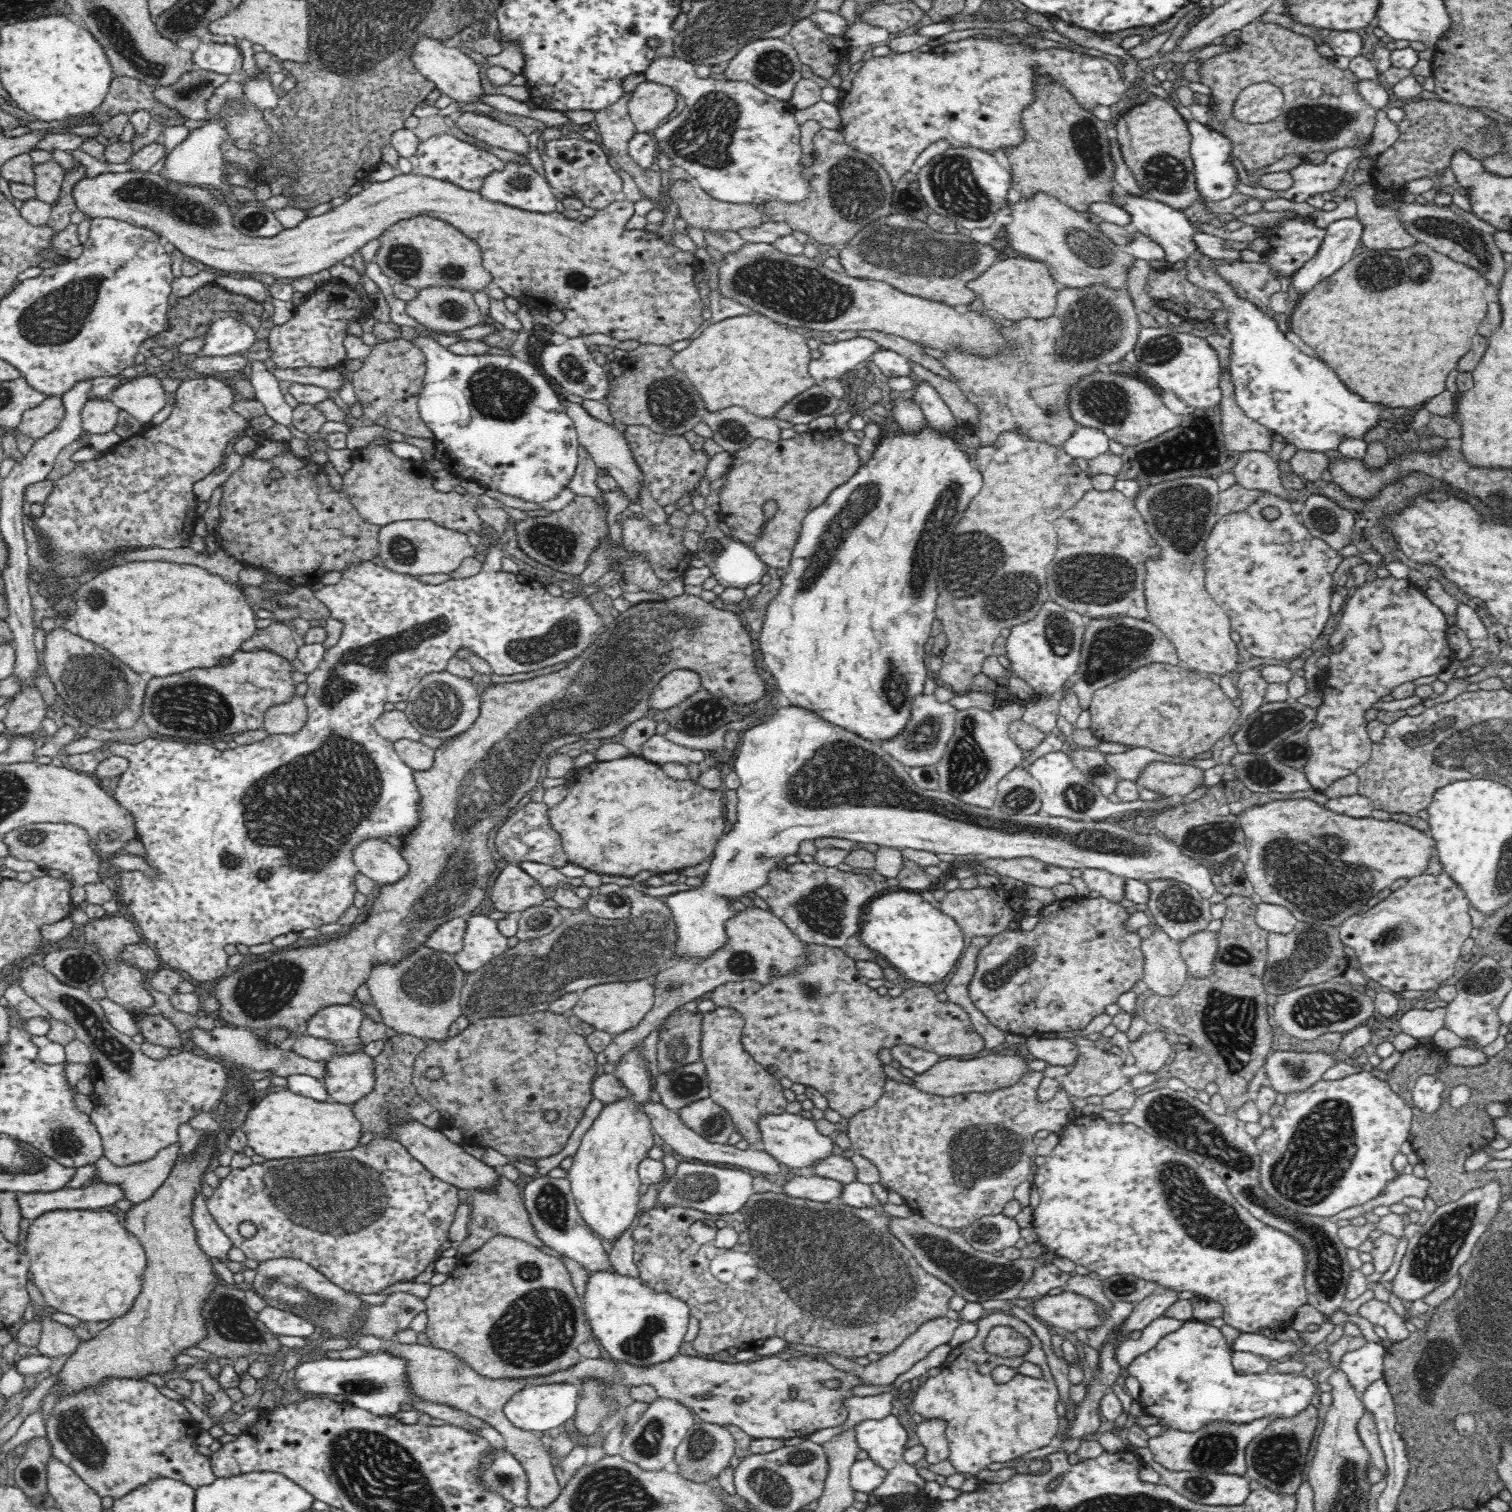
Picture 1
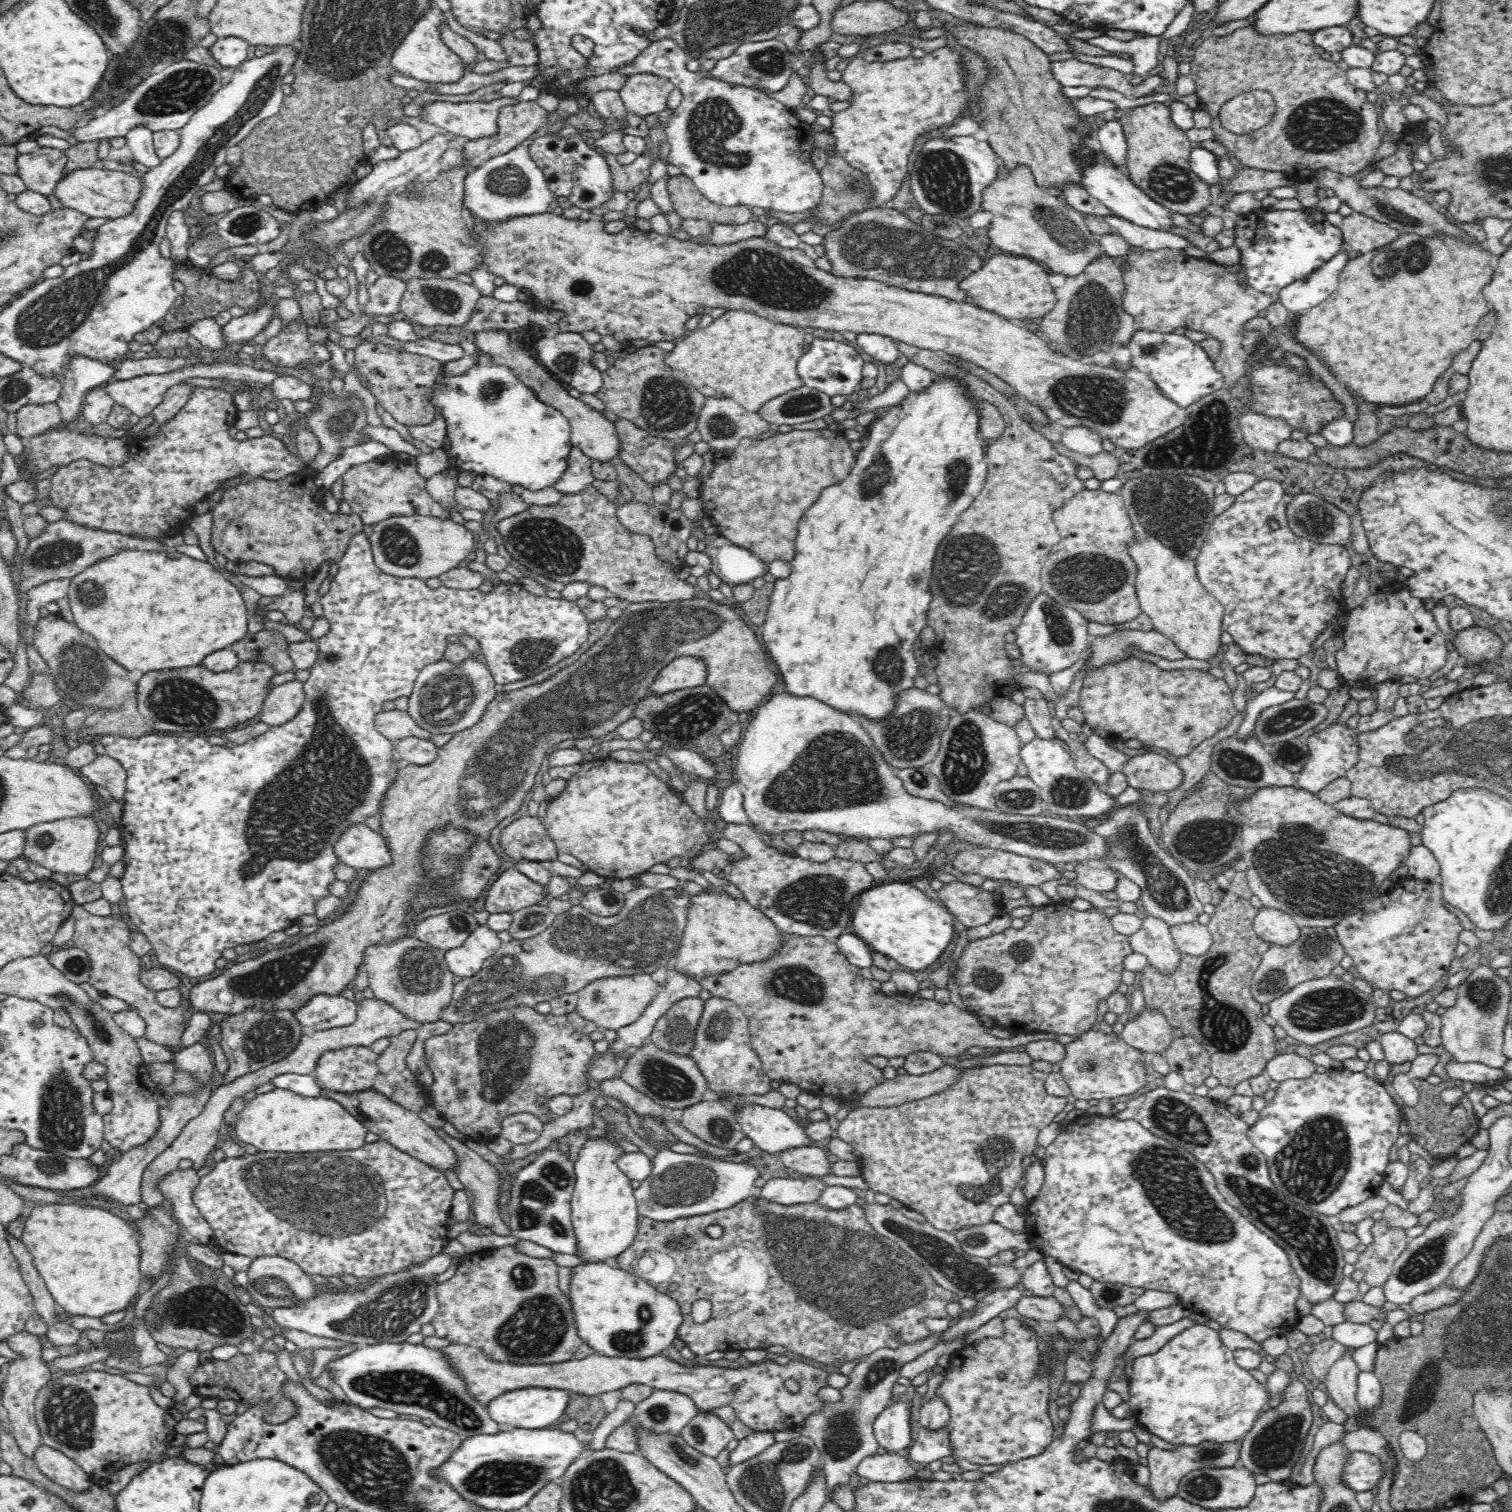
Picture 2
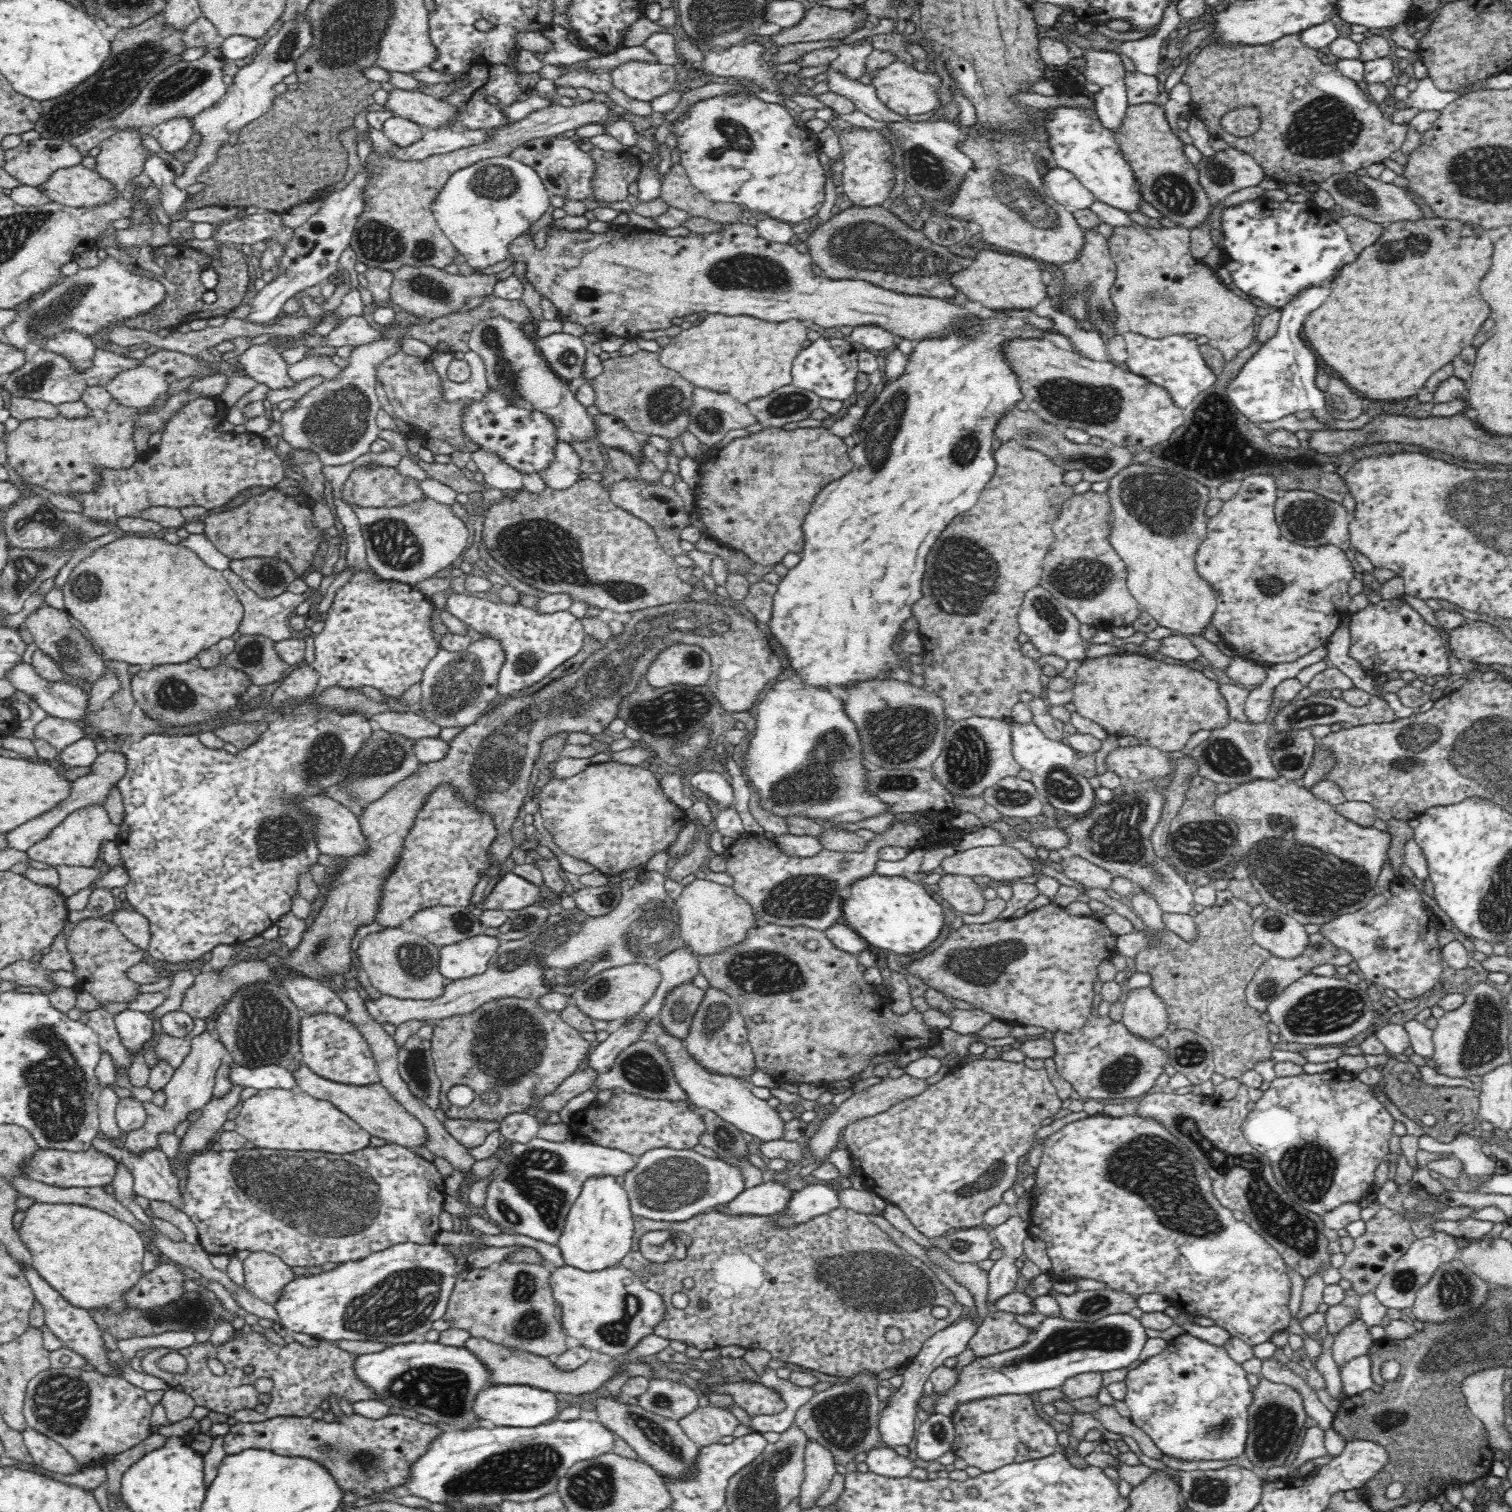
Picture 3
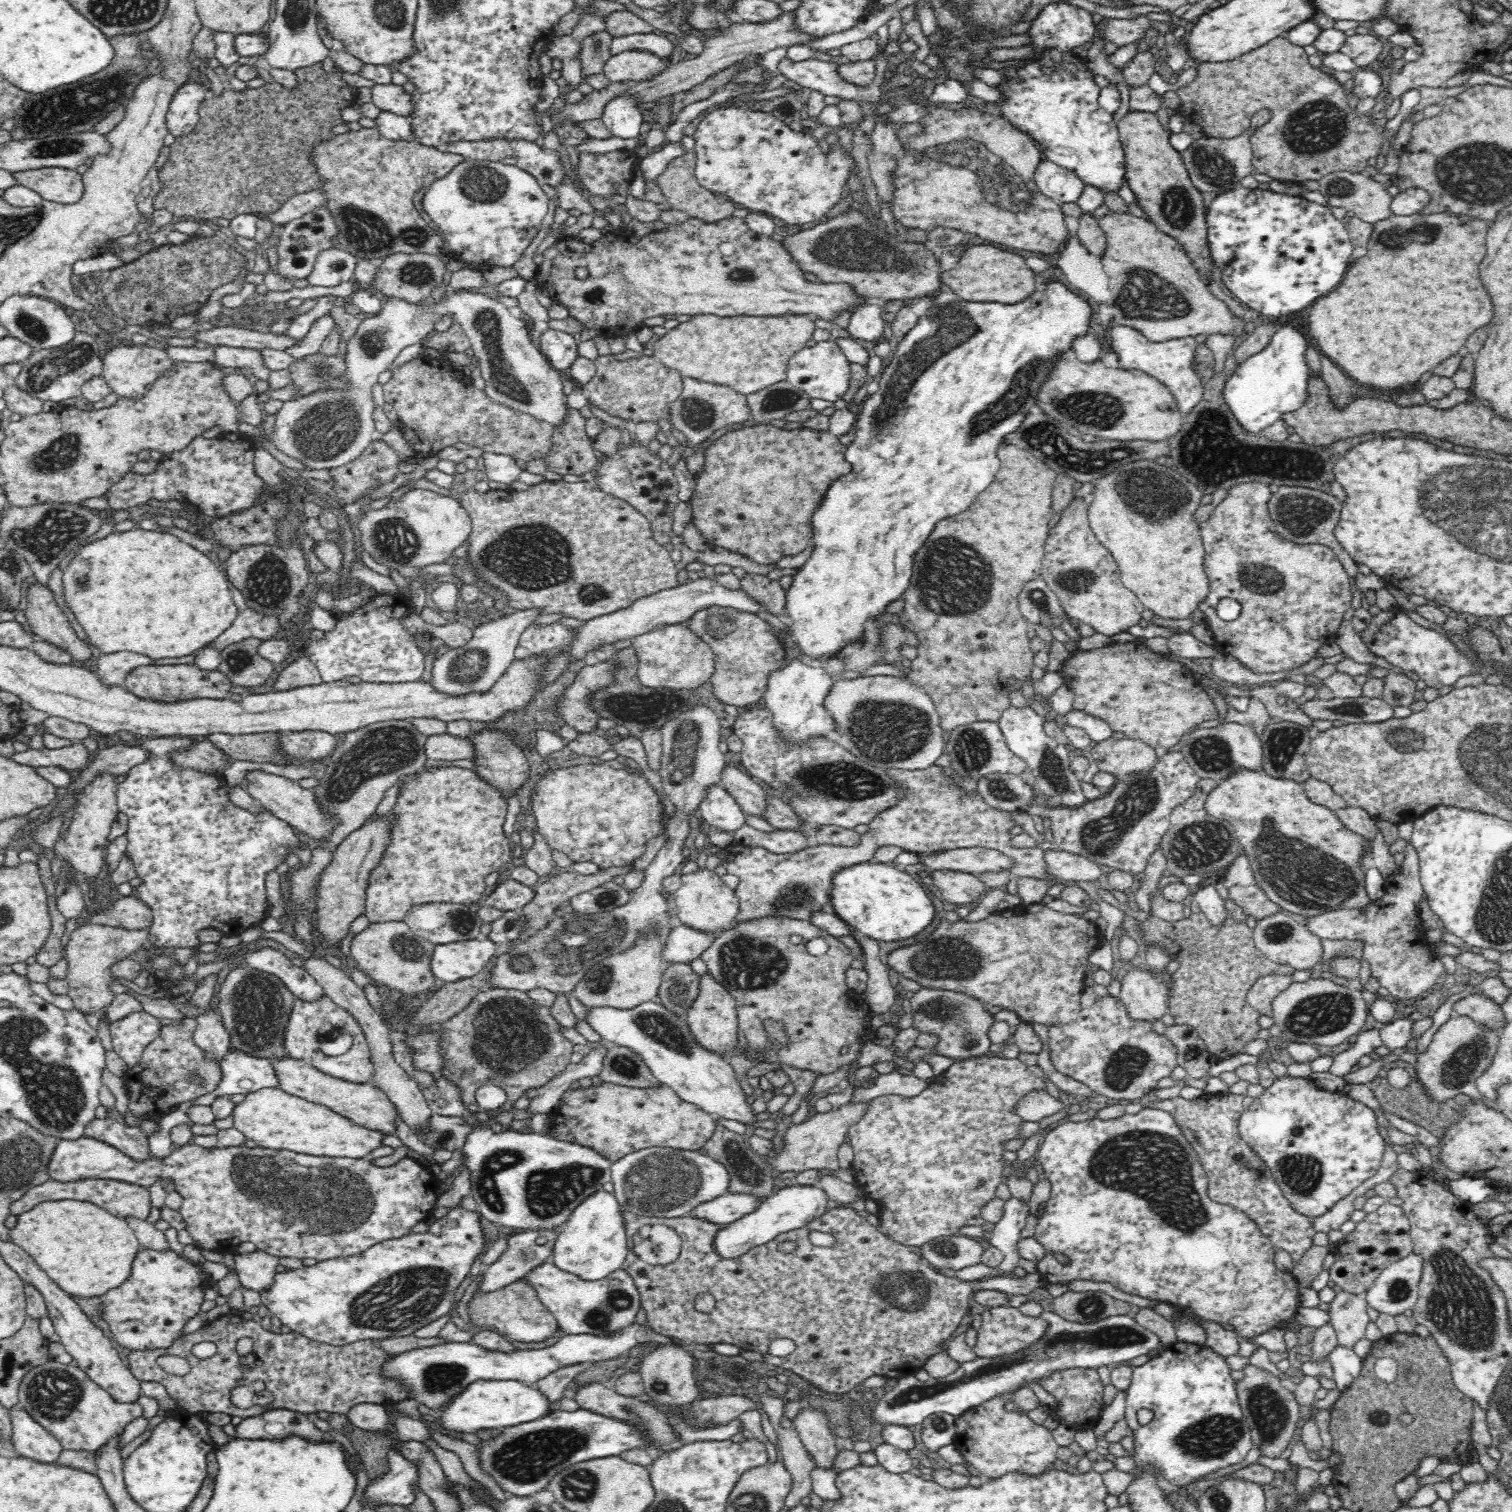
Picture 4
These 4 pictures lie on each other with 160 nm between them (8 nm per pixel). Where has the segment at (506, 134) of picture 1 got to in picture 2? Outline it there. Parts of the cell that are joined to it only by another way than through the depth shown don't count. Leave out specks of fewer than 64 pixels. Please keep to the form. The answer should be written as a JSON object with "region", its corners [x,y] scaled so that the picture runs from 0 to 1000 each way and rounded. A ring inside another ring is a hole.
{"region":[[[333,63],[330,65],[323,67],[319,67],[284,67],[278,70],[278,77],[280,77],[284,81],[292,84],[295,88],[302,90],[308,90],[310,93],[317,93],[317,91],[324,91],[329,89],[329,73],[333,70],[340,70],[345,67],[341,67],[341,64]]]}

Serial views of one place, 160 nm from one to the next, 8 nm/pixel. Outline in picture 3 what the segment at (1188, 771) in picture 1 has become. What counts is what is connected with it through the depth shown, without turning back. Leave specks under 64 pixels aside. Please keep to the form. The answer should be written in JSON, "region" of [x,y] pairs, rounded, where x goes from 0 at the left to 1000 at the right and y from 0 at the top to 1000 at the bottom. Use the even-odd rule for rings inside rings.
{"region":[[[753,492],[746,494],[738,494],[731,499],[731,505],[732,509],[737,511],[741,515],[747,515],[749,517],[753,519],[758,517],[763,517],[763,515],[769,515],[774,512],[774,505],[772,498],[760,493]]]}

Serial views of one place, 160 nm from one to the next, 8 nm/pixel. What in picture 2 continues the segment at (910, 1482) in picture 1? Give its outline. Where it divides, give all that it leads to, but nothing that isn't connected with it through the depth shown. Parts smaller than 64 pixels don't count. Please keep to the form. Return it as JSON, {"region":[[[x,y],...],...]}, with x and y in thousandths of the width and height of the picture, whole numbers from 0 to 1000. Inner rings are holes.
{"region":[[[596,926],[586,931],[577,940],[577,949],[587,962],[594,961],[603,955],[602,950],[603,926]]]}

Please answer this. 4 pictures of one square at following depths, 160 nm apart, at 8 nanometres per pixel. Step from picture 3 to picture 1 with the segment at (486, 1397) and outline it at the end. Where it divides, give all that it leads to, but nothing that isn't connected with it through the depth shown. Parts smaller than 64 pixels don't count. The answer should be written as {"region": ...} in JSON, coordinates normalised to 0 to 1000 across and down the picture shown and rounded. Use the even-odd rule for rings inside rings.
{"region":[[[366,914],[366,915],[350,916],[345,918],[333,930],[333,934],[339,942],[345,946],[359,947],[362,949],[365,944],[372,943],[374,939],[381,937],[384,918],[382,915]]]}

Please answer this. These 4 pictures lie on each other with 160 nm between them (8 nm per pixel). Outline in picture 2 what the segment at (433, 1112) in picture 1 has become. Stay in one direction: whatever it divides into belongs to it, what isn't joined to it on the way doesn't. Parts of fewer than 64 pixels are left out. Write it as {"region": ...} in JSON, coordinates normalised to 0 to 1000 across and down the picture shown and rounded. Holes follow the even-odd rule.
{"region":[[[275,680],[270,681],[258,686],[255,694],[249,698],[251,706],[245,721],[257,728],[276,736],[284,731],[275,718],[274,711],[269,704],[269,700],[275,689]]]}

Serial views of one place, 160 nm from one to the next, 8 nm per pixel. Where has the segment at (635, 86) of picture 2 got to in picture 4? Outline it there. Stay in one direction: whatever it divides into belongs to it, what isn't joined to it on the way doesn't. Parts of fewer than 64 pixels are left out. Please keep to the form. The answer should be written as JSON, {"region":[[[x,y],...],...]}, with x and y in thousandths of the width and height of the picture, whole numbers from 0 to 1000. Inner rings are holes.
{"region":[[[411,33],[410,36],[405,36],[398,48],[404,54],[414,53],[429,53],[431,50],[439,47],[440,42],[438,38],[428,33]]]}

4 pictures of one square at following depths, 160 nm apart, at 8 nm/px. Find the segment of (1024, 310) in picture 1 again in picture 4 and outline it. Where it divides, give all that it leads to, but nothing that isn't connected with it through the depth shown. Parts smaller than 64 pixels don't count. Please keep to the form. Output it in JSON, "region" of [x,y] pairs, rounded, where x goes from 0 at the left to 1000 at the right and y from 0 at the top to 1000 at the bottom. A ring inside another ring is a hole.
{"region":[[[643,163],[639,165],[635,175],[631,179],[624,179],[624,185],[636,198],[640,200],[675,200],[683,196],[685,190],[685,181],[679,176],[677,171],[669,167],[661,167],[656,163]]]}

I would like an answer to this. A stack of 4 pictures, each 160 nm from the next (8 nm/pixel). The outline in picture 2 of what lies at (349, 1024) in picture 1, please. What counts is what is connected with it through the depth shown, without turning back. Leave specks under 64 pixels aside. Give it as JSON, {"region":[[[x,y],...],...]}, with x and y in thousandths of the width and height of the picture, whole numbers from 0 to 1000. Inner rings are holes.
{"region":[[[208,659],[202,665],[200,665],[195,673],[199,679],[205,681],[217,681],[234,677],[236,663],[226,659]]]}

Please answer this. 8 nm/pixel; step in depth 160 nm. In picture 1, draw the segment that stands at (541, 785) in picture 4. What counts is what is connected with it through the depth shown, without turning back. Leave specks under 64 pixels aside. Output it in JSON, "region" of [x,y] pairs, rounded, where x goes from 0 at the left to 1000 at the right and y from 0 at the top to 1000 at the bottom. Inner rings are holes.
{"region":[[[417,499],[409,503],[405,503],[403,504],[393,503],[386,508],[382,509],[377,517],[375,519],[375,526],[373,529],[363,534],[364,545],[366,547],[367,550],[369,550],[370,552],[370,558],[372,560],[372,564],[375,566],[376,570],[378,571],[382,571],[385,574],[388,574],[390,577],[394,577],[396,578],[404,578],[405,579],[413,579],[413,581],[419,581],[422,579],[422,577],[446,577],[446,575],[451,575],[451,574],[455,577],[457,573],[460,573],[468,569],[471,566],[471,561],[474,558],[474,554],[478,553],[480,549],[480,537],[479,537],[479,524],[478,522],[470,522],[467,521],[466,519],[463,519],[460,516],[447,516],[447,515],[443,515],[438,507],[433,505],[426,501],[422,501]]]}

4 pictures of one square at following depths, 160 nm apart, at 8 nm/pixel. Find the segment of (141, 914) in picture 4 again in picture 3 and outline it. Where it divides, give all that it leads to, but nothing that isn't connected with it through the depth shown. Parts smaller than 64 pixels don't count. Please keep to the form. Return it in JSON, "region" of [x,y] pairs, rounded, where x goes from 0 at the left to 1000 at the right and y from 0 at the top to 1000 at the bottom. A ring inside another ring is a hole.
{"region":[[[81,601],[77,602],[75,604],[74,603],[72,608],[77,611],[77,613],[79,614],[81,618],[83,618],[83,620],[86,621],[86,623],[88,623],[95,629],[97,628],[99,622],[99,608],[95,605]]]}

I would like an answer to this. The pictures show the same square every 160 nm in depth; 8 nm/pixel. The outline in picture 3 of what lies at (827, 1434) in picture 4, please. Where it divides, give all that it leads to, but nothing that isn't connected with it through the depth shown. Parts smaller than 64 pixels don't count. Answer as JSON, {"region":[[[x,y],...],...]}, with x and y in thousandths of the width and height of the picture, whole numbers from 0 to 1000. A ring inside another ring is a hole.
{"region":[[[534,951],[532,959],[532,978],[528,988],[530,998],[538,996],[540,991],[542,991],[548,985],[551,976],[556,972],[552,966],[552,962],[540,954]]]}

